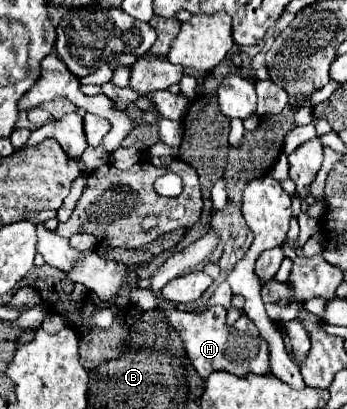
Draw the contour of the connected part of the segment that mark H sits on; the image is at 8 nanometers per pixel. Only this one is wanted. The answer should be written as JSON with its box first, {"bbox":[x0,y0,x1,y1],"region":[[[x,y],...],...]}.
{"bbox":[161,299,271,379],"region":[[[161,299],[161,311],[165,311],[169,325],[173,325],[175,331],[179,331],[187,357],[195,371],[205,379],[213,371],[225,371],[229,369],[231,375],[269,375],[271,373],[271,363],[269,363],[269,345],[267,341],[259,335],[255,323],[247,317],[241,315],[237,323],[231,327],[225,325],[225,309],[223,307],[207,307],[201,313],[185,313],[175,307],[171,307],[167,301]]]}

